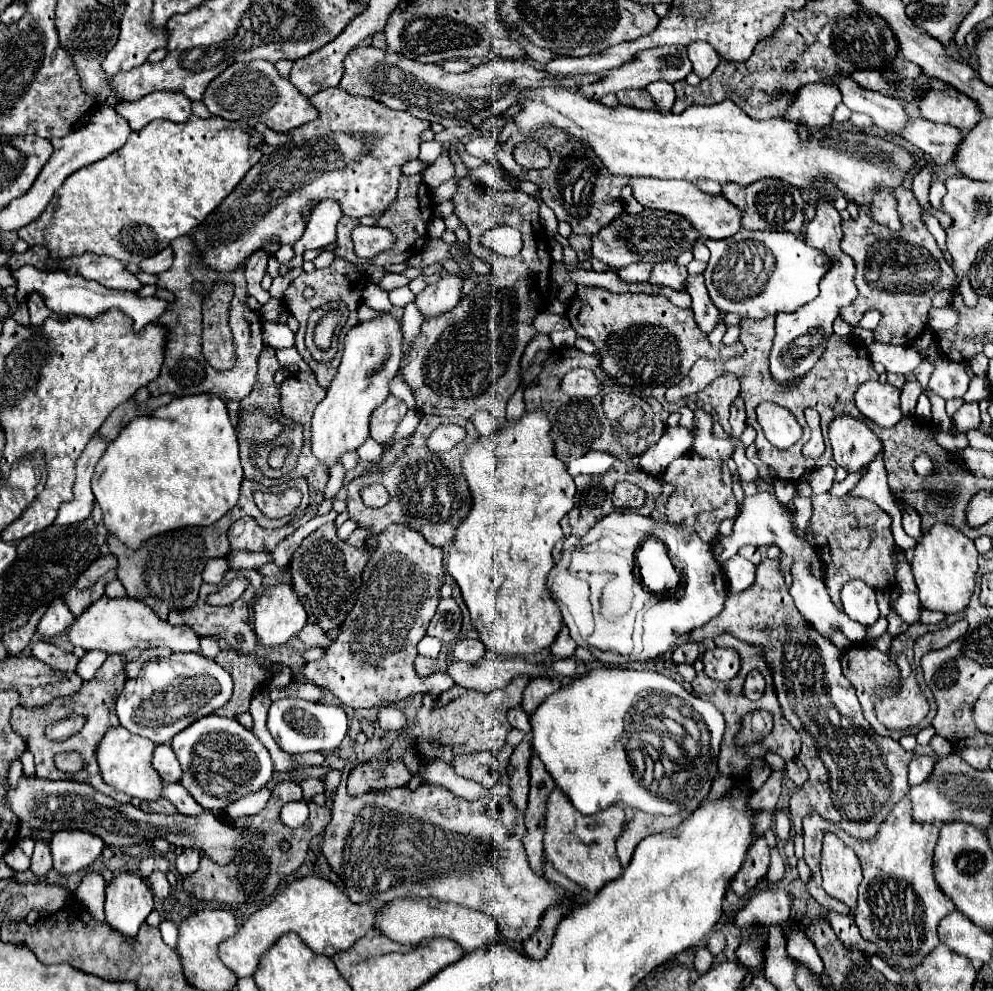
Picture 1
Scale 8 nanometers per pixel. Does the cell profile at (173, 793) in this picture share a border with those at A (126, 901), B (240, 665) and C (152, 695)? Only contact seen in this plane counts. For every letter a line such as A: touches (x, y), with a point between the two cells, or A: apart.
A: apart
B: apart
C: apart

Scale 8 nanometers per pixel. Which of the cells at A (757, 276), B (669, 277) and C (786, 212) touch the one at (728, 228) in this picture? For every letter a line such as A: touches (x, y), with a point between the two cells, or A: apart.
A: touches (723, 238)
B: apart
C: touches (735, 206)

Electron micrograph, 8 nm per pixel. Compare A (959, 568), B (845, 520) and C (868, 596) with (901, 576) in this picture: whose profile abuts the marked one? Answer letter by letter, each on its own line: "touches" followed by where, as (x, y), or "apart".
A: touches (912, 574)
B: touches (895, 567)
C: apart

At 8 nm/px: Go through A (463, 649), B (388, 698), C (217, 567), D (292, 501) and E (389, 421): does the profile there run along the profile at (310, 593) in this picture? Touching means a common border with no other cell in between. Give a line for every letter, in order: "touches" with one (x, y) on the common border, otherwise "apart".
A: apart
B: touches (357, 591)
C: apart
D: apart
E: apart

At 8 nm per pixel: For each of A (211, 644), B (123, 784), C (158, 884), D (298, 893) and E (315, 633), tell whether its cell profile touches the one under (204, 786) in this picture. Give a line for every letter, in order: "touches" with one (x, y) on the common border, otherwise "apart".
A: apart
B: apart
C: apart
D: apart
E: apart

